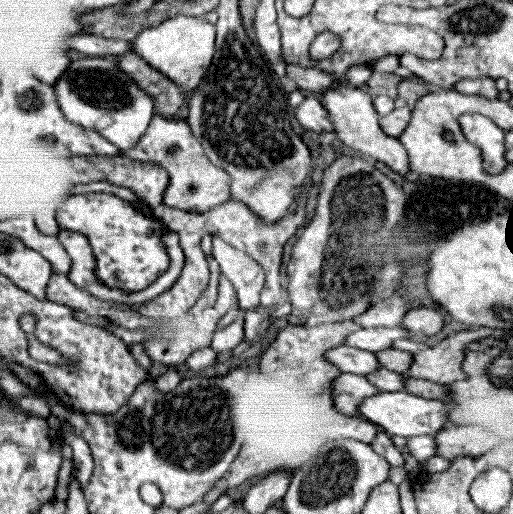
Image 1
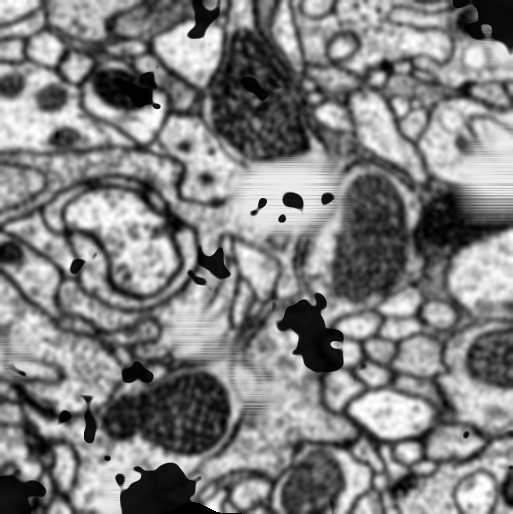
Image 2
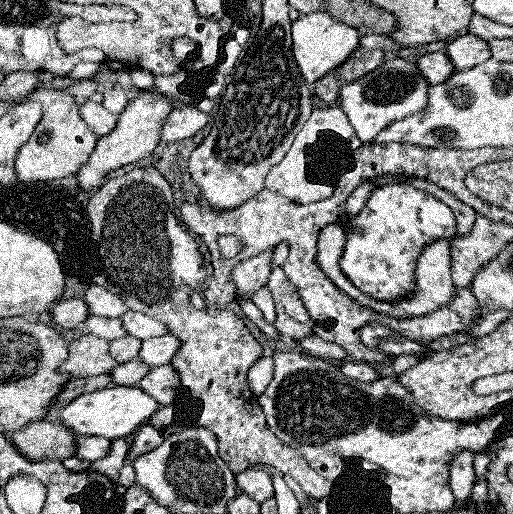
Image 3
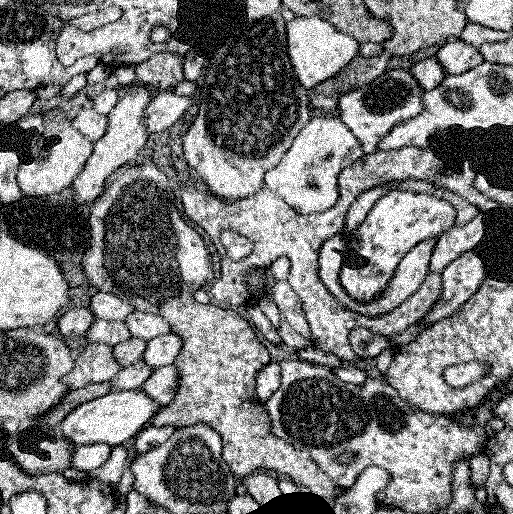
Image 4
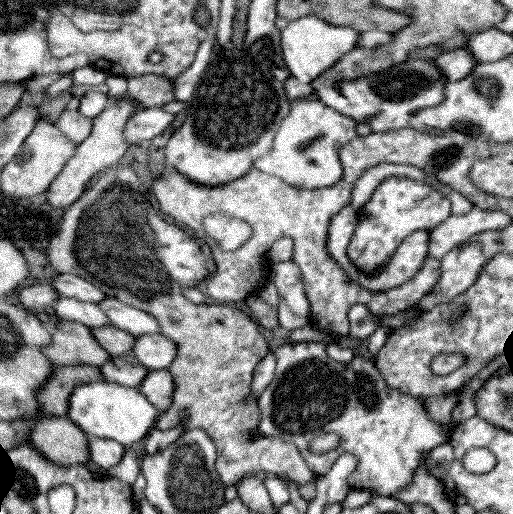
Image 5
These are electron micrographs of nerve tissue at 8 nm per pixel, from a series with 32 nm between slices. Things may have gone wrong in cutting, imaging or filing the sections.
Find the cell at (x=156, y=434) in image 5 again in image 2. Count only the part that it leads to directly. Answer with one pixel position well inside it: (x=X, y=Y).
(x=364, y=450)

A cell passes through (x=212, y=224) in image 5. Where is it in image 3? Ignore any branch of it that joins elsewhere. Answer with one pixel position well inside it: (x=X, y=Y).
(x=229, y=247)

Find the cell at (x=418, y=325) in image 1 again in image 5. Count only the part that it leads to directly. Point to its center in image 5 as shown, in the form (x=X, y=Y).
(x=37, y=297)

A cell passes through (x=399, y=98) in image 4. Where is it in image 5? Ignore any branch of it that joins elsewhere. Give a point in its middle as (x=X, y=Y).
(x=381, y=100)

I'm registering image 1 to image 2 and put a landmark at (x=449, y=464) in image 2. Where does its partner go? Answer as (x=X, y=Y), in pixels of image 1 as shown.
(x=464, y=462)

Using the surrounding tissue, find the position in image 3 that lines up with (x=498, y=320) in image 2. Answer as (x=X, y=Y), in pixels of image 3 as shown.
(x=17, y=318)

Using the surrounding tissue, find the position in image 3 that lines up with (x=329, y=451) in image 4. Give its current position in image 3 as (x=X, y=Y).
(x=320, y=446)

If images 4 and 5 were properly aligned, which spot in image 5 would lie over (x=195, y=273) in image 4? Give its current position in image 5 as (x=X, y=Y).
(x=185, y=270)

